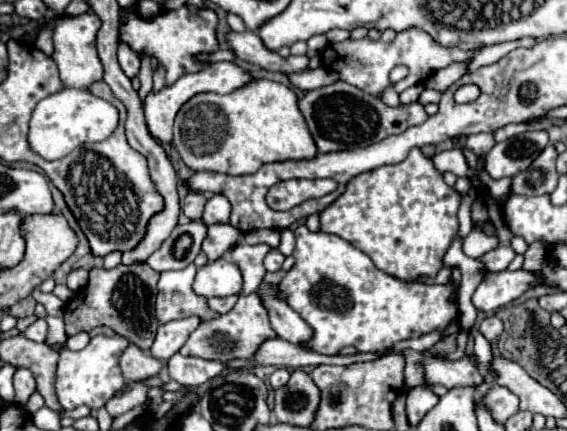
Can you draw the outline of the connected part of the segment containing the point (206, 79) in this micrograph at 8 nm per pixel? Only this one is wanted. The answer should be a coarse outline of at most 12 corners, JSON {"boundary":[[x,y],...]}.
{"boundary":[[223,61],[149,91],[143,109],[151,137],[171,143],[181,105],[205,91],[231,93],[251,81]]}

